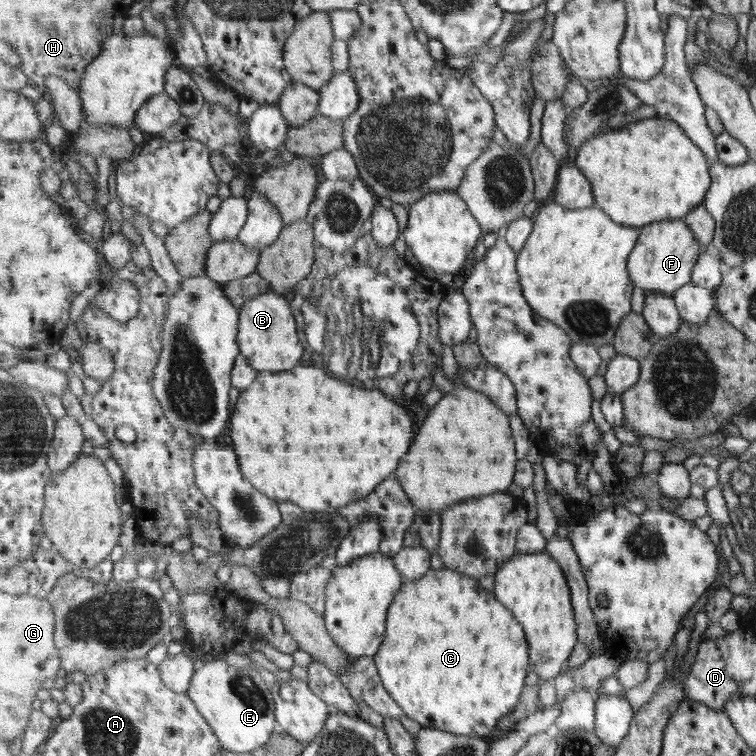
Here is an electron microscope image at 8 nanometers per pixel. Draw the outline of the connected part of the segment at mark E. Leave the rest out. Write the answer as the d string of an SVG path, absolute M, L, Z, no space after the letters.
M215 659L196 669L188 695L213 728L224 749L239 753L253 752L265 746L271 740L275 728L279 728L274 691L275 688L267 685L257 668L238 668Z

